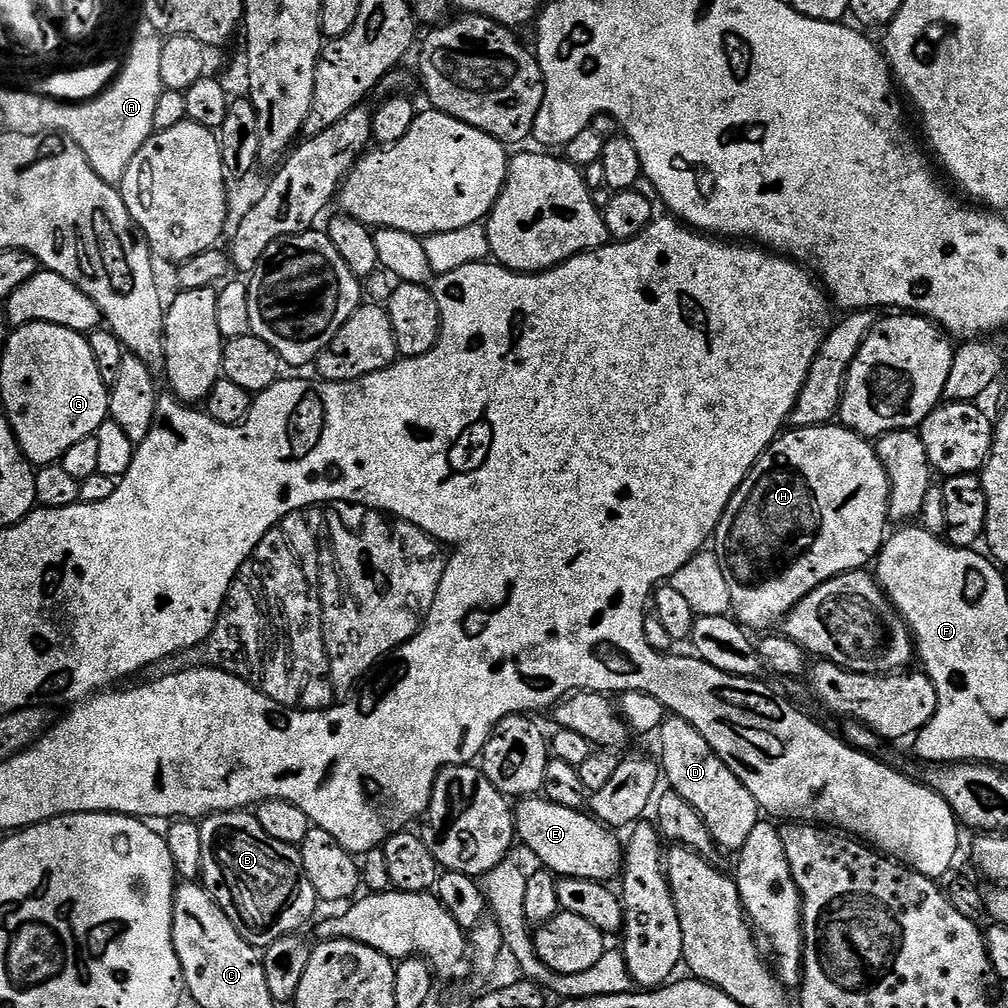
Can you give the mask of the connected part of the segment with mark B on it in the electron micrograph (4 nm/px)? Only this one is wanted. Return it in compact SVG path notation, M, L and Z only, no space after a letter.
M248 810L217 812L211 816L205 816L200 824L200 829L202 830L202 883L207 888L208 893L216 899L218 906L222 906L226 918L230 918L230 922L234 922L238 934L242 934L242 938L246 938L246 942L250 942L257 950L263 950L270 947L274 942L278 942L284 936L299 933L301 931L300 927L315 914L316 904L318 905L318 897L314 886L310 886L310 878L306 878L306 870L300 857L299 847L295 844L277 842L276 839L270 838L270 834L266 834L266 830L262 830L262 826L258 826L256 815Z

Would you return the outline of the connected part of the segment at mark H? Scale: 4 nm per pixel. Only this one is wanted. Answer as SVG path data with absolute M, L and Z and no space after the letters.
M839 422L814 426L813 428L792 428L777 436L776 441L768 447L768 451L760 455L760 460L752 467L750 474L742 482L742 486L730 498L730 502L720 519L720 525L716 528L714 551L722 562L722 574L726 574L726 582L730 586L731 615L748 630L753 630L752 628L775 629L772 627L775 624L777 627L784 617L790 614L790 610L795 604L802 602L802 598L806 598L806 594L810 594L818 586L822 586L826 581L833 580L834 577L847 572L867 569L877 559L880 549L884 546L886 533L890 528L889 498L890 482L888 475L871 439L851 432L849 428L845 428Z

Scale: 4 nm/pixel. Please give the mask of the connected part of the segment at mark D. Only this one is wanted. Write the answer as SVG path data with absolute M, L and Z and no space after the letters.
M669 715L658 733L660 739L659 763L662 765L662 776L671 791L682 794L690 806L706 822L708 832L721 849L732 848L739 850L750 838L750 830L761 823L762 809L756 805L754 794L742 786L740 779L714 754L710 742L702 738L690 722L680 716Z

